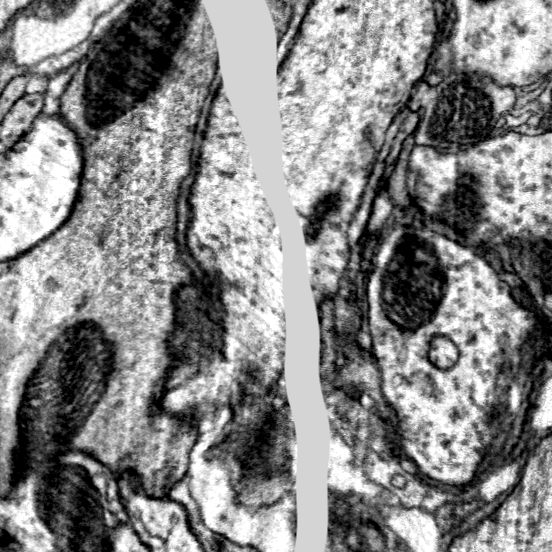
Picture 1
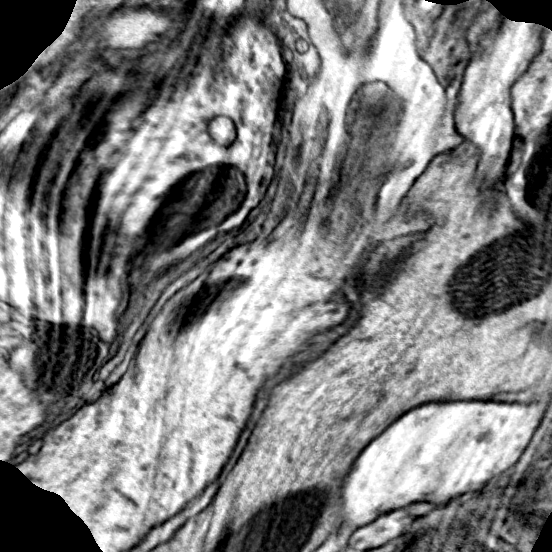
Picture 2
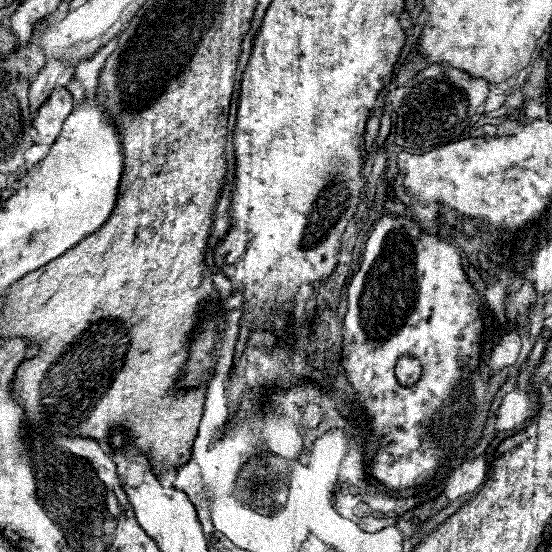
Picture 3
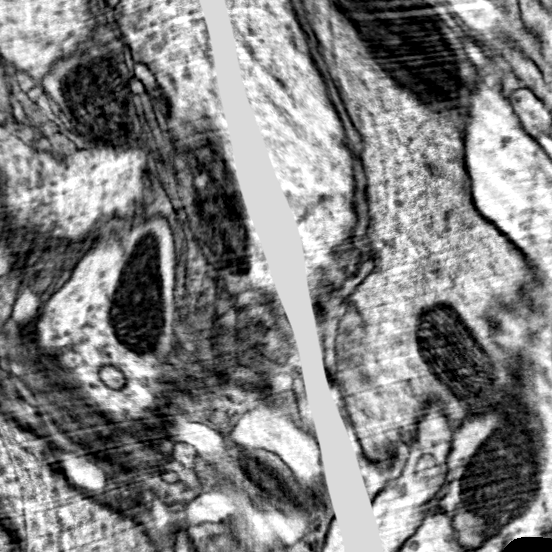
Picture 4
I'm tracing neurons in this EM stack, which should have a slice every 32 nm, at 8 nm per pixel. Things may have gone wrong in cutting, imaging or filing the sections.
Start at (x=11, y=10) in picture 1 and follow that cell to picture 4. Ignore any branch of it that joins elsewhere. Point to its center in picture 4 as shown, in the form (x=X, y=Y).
(x=539, y=24)

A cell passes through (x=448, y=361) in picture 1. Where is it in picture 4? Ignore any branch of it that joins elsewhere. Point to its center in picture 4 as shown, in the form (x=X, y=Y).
(x=111, y=378)

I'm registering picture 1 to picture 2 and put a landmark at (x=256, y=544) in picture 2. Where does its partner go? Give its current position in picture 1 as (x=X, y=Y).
(x=142, y=53)

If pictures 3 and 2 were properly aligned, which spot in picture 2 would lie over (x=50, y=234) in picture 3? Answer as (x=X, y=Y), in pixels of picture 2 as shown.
(x=468, y=428)

